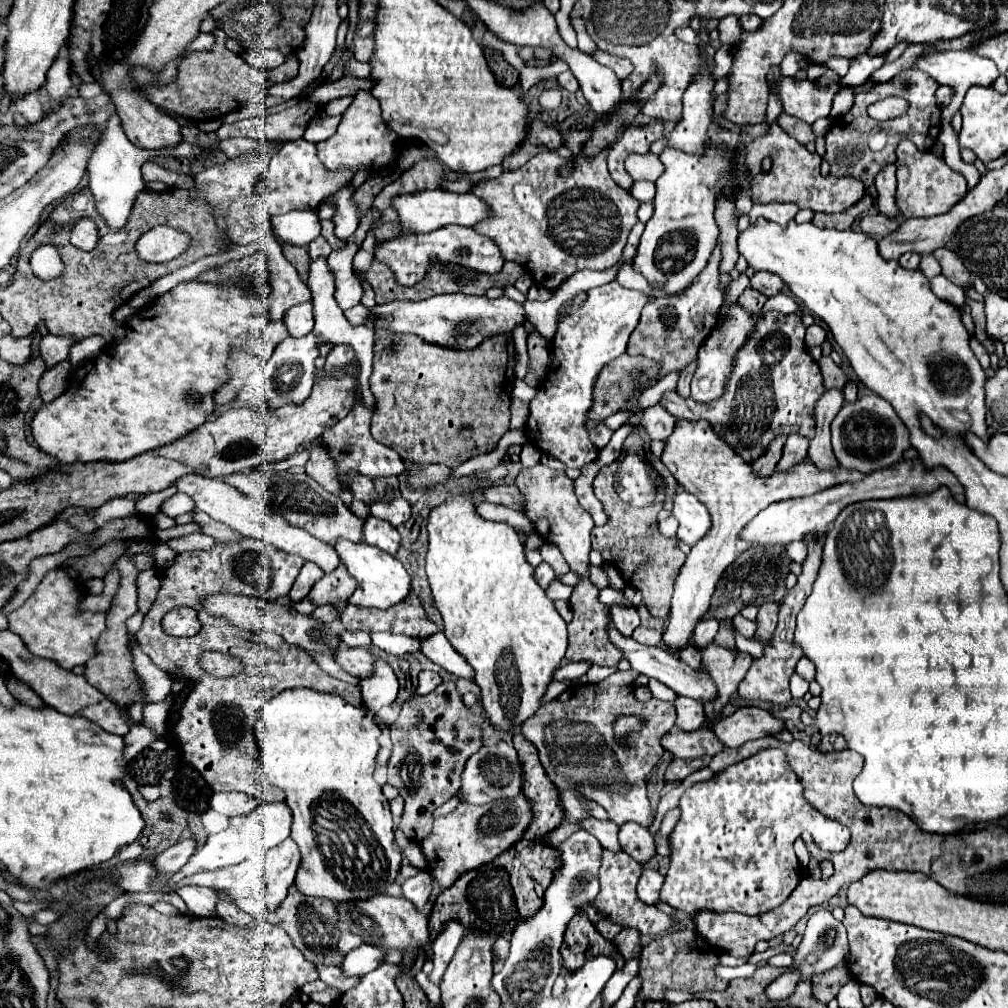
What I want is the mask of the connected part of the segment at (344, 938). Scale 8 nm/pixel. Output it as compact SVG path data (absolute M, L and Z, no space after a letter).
M341 929L341 935L339 935L339 943L337 943L337 951L343 955L343 953L349 953L353 949L357 949L359 945L363 945L363 939L353 935L351 931L343 931Z

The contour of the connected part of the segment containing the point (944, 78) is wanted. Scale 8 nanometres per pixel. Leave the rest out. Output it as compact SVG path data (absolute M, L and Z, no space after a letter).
M937 51L937 53L925 53L923 57L917 57L915 69L925 71L929 77L933 77L941 85L949 85L949 87L955 89L955 97L953 97L951 103L944 107L941 112L941 124L943 125L951 123L951 117L961 107L961 101L963 101L967 89L971 89L973 85L987 87L987 85L991 85L999 77L997 65L993 61L987 61L985 57L979 57L977 53L971 53L971 51Z

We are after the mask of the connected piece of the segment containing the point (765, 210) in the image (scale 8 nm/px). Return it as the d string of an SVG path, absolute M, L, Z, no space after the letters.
M771 203L771 205L753 205L749 211L751 221L757 217L767 217L769 221L775 221L779 225L785 225L797 215L799 207L795 203Z

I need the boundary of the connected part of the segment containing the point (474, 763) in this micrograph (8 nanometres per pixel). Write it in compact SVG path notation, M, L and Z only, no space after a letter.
M499 741L497 745L483 745L477 753L473 753L463 769L461 775L461 787L455 793L459 803L463 805L487 805L495 799L511 799L521 793L523 777L521 777L521 765L517 761L517 751L513 749L511 741Z

